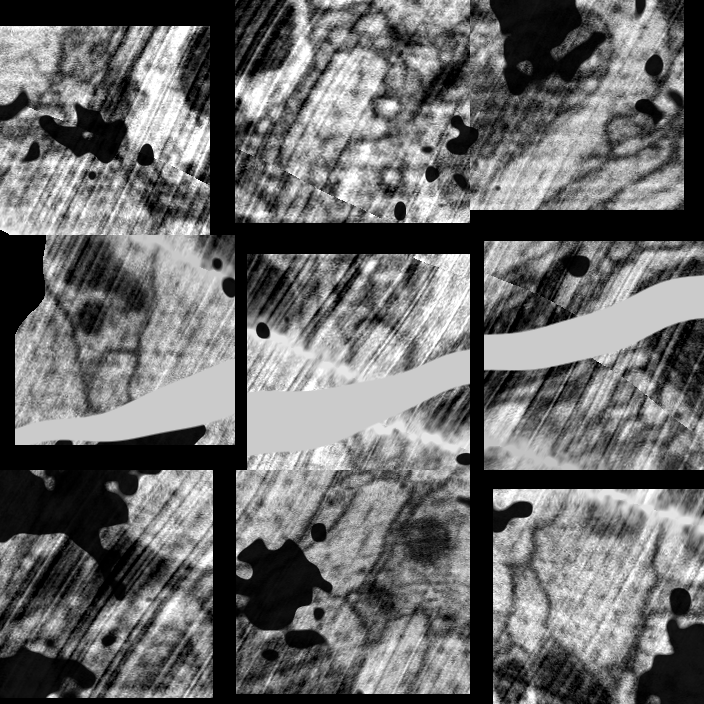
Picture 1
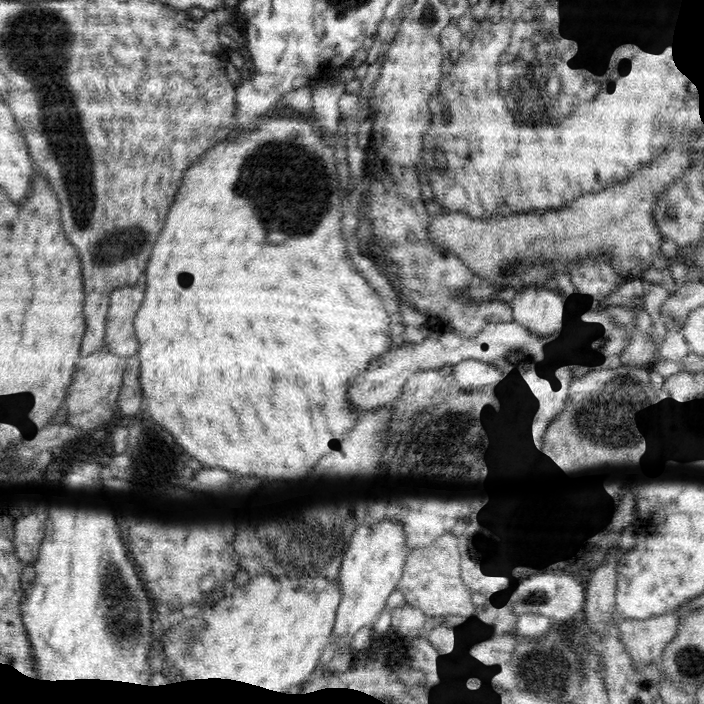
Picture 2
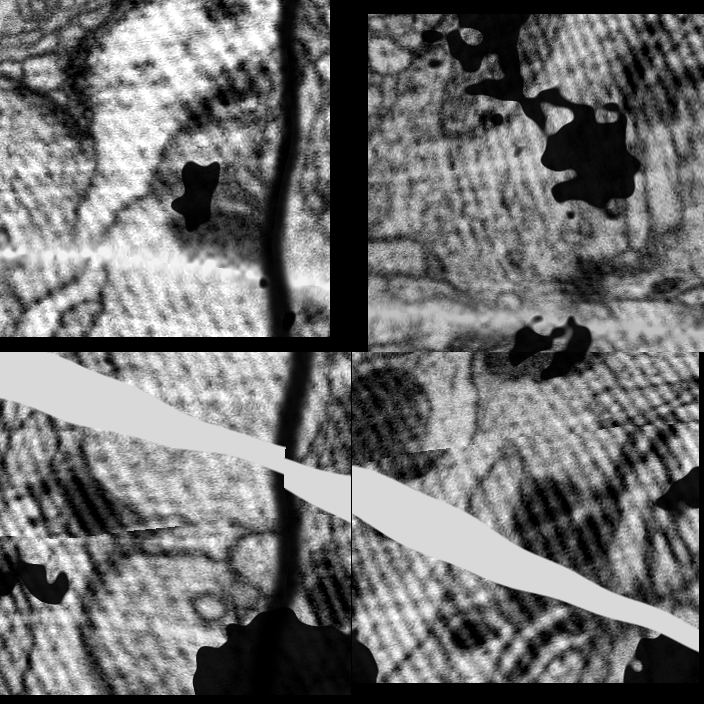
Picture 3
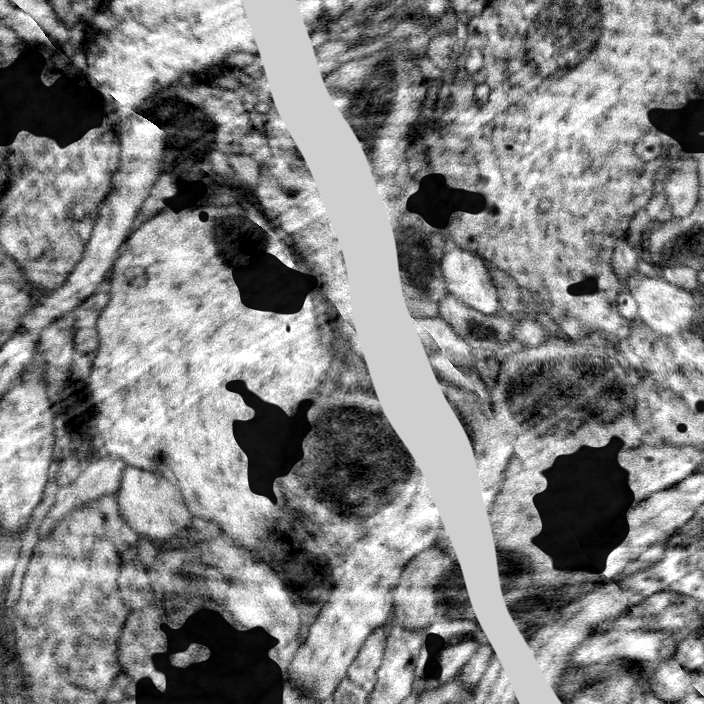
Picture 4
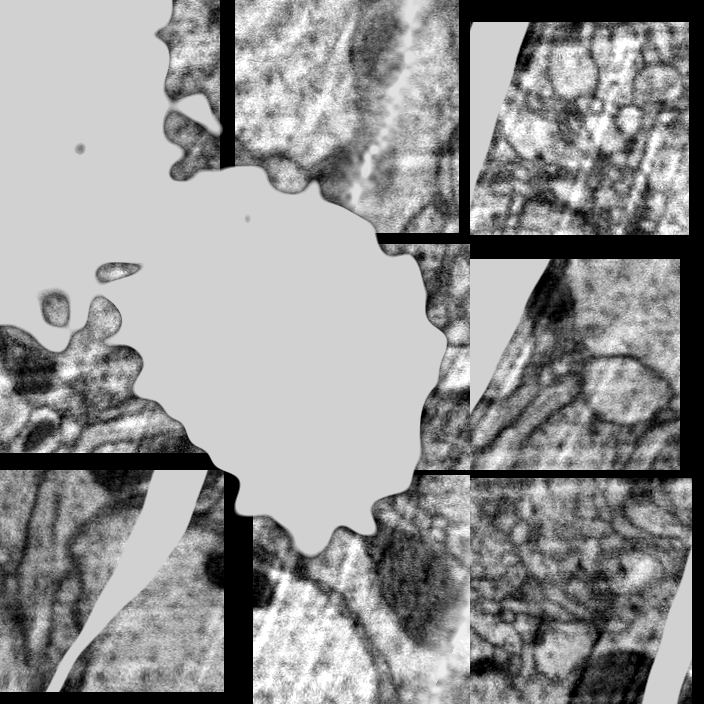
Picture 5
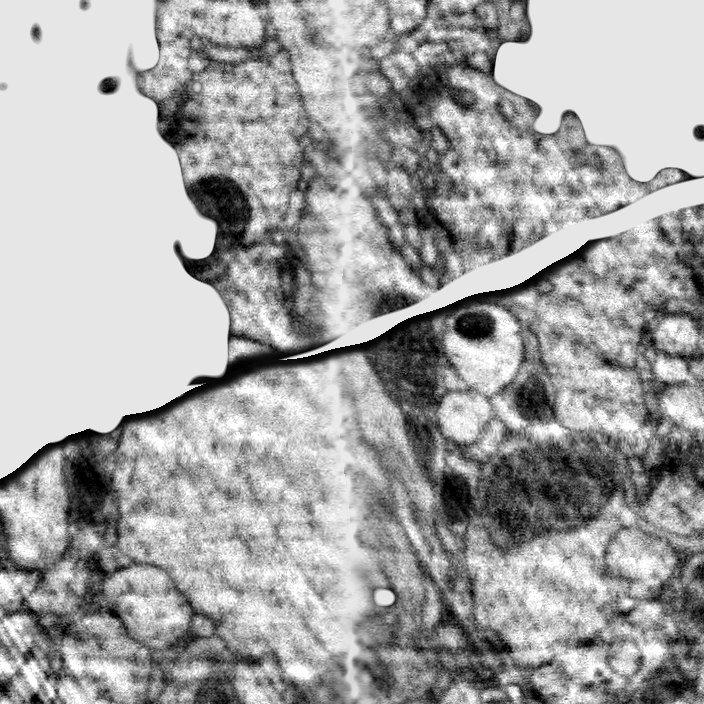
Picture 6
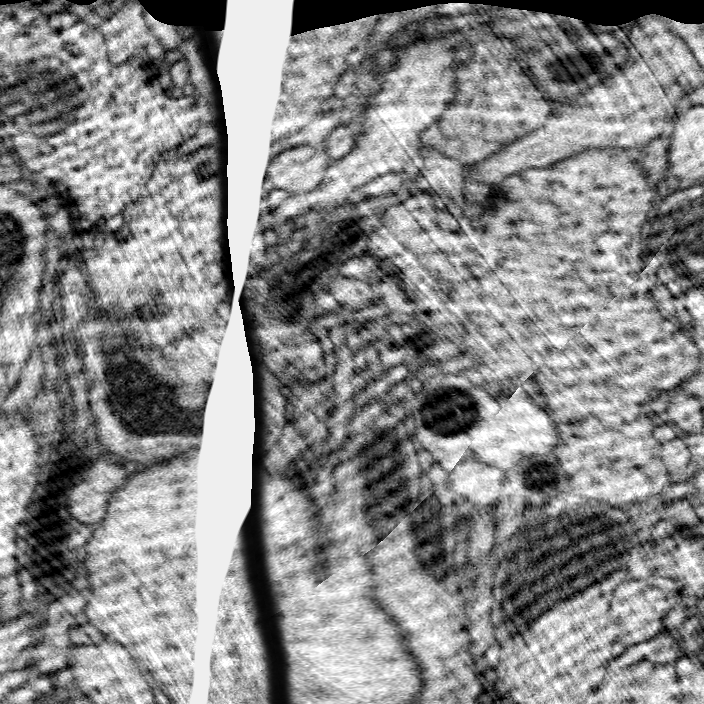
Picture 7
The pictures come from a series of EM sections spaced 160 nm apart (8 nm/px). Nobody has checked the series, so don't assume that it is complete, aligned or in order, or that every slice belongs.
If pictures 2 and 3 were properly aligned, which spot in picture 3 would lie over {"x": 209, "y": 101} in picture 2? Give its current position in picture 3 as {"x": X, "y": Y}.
{"x": 75, "y": 149}

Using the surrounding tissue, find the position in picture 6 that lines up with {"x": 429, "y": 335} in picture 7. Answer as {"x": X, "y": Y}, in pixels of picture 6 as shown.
{"x": 480, "y": 242}

